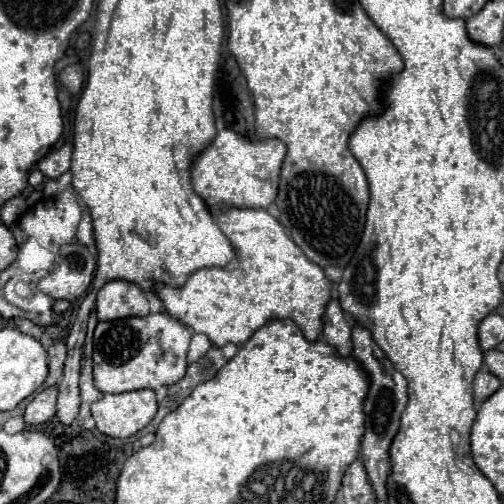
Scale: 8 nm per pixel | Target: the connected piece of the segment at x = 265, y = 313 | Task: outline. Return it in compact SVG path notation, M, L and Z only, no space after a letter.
M222 208L216 214L216 222L222 232L230 238L236 250L238 264L236 268L202 268L194 272L184 288L170 288L170 286L156 286L158 298L164 302L166 312L178 318L196 334L206 334L210 342L218 348L232 342L236 346L244 344L260 326L264 326L270 318L290 318L298 324L304 332L306 340L316 342L322 334L324 322L322 316L326 306L332 298L332 282L326 278L324 270L310 262L304 252L286 236L284 228L276 218L272 218L266 210L240 210L240 208Z

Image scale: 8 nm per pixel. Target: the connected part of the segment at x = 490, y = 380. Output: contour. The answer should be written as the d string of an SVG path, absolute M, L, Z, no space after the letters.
M480 370L474 378L474 402L476 404L482 404L488 396L492 396L498 388L500 388L500 380L490 374L488 370Z

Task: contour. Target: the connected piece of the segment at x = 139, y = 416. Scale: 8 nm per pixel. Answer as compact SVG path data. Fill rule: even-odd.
M134 390L134 392L122 392L122 394L104 394L102 400L92 404L92 416L96 420L96 428L104 436L112 438L128 438L136 434L138 430L146 428L152 418L156 416L158 402L154 390Z

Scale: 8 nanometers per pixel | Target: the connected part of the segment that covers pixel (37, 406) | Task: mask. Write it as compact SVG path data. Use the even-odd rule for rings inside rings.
M44 388L28 406L24 412L24 422L28 426L38 426L44 424L46 420L50 420L56 412L56 396L58 390L56 388Z

